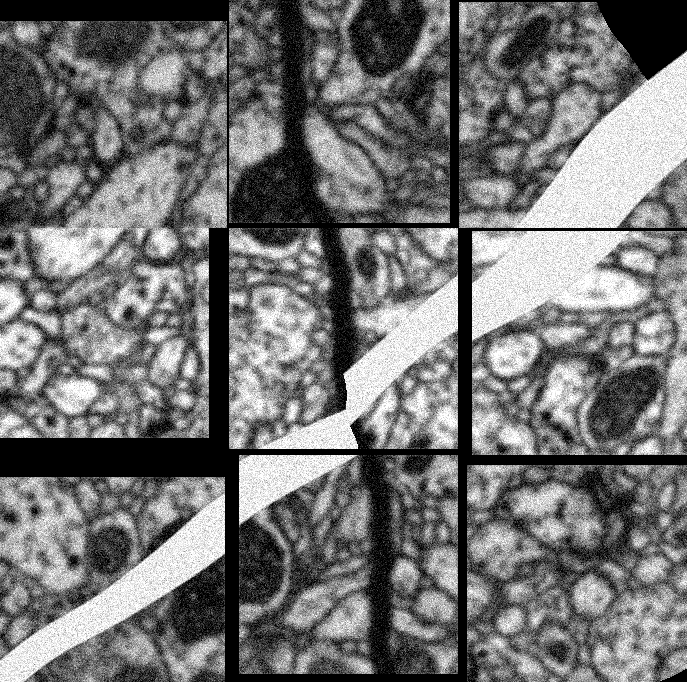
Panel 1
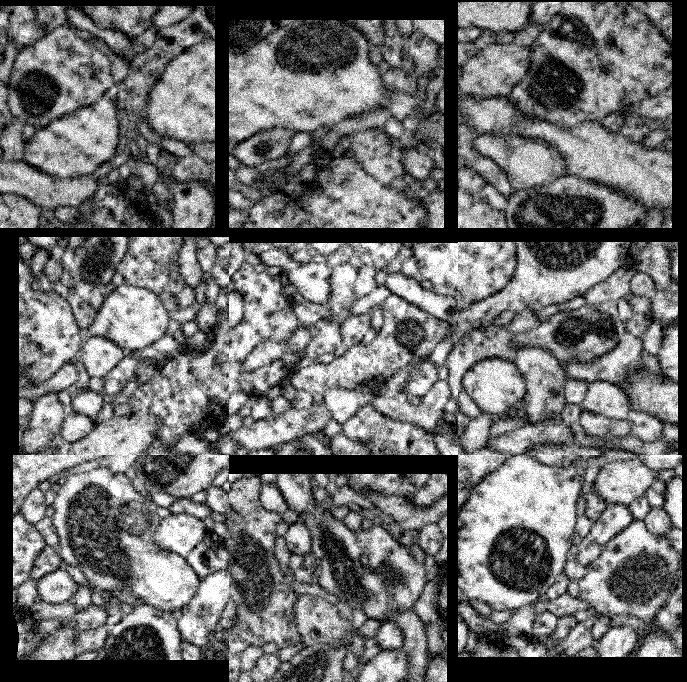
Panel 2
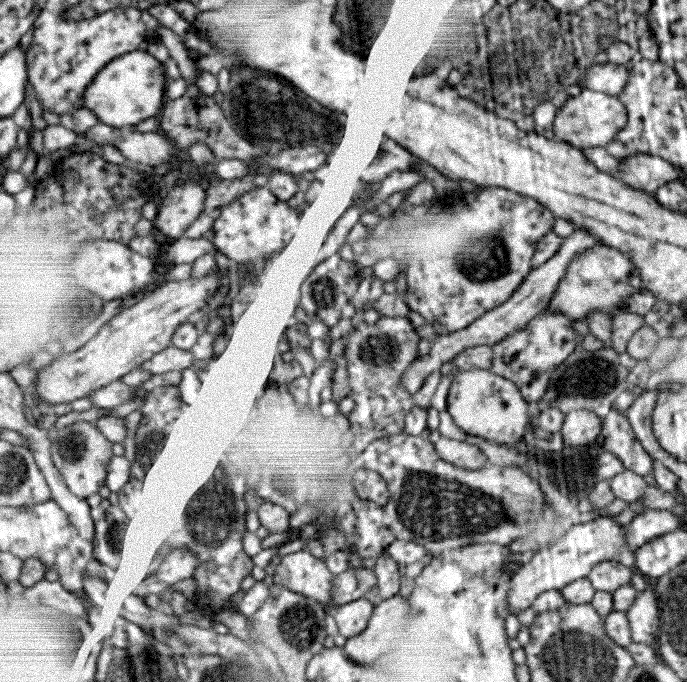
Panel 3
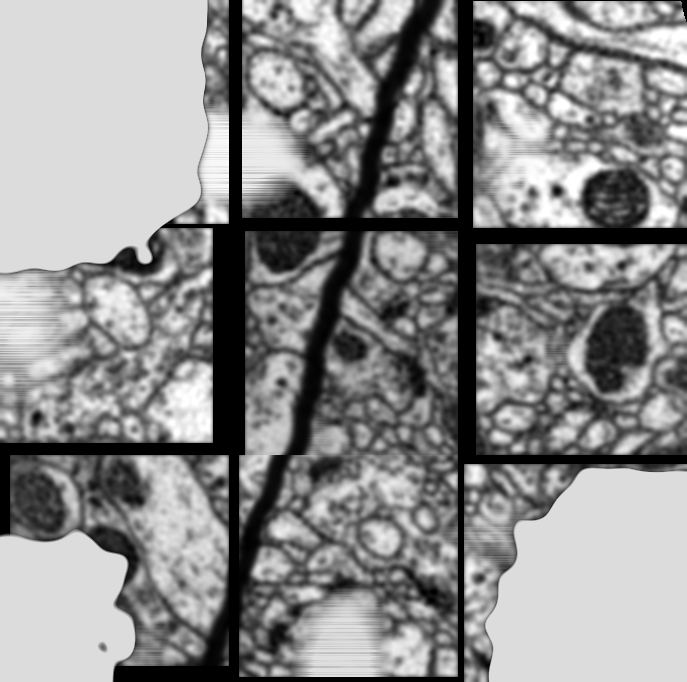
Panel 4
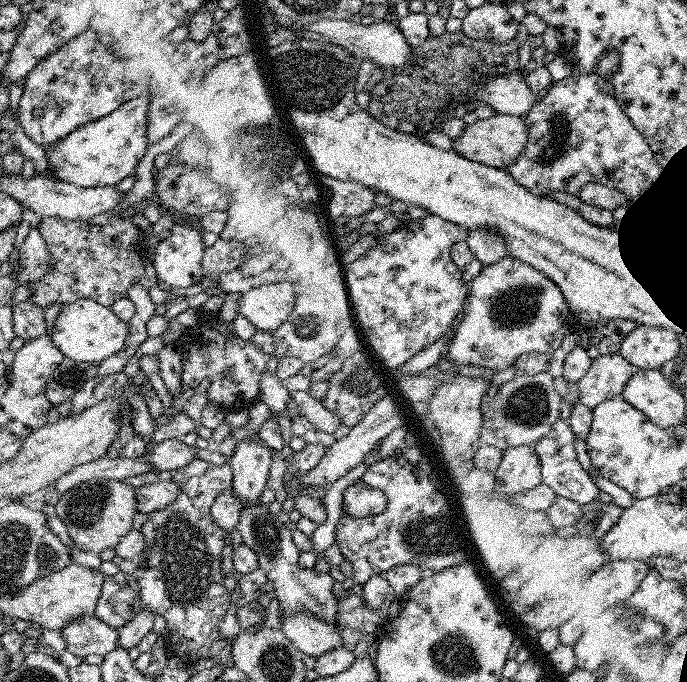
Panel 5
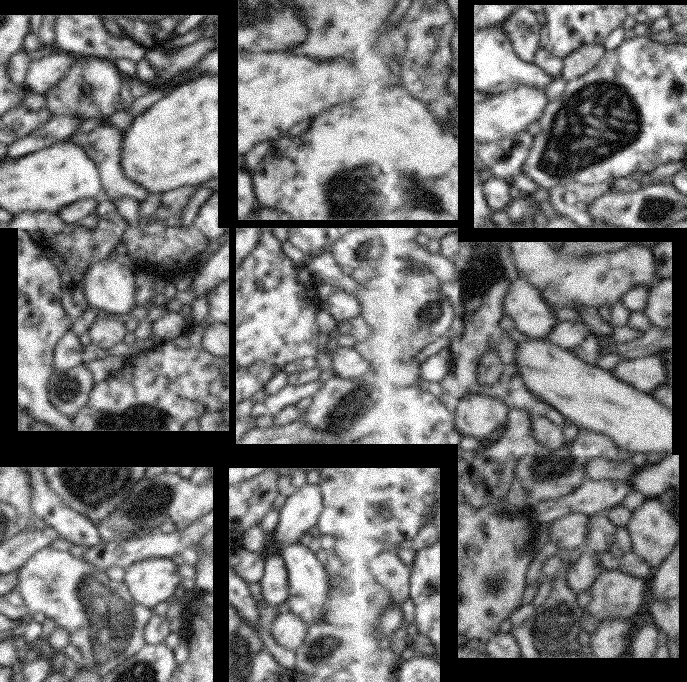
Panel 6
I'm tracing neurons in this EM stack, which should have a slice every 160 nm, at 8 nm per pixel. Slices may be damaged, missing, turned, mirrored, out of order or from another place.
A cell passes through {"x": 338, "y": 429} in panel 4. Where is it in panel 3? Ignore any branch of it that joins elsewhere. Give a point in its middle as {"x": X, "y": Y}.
{"x": 253, "y": 228}

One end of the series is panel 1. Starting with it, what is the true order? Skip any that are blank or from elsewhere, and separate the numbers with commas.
1, 6, 4, 2, 5, 3

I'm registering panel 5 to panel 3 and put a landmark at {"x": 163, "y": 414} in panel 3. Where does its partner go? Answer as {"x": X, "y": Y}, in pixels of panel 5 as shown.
{"x": 175, "y": 476}

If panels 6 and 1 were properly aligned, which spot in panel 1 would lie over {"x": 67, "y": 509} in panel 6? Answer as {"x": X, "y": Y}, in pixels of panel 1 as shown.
{"x": 213, "y": 633}

